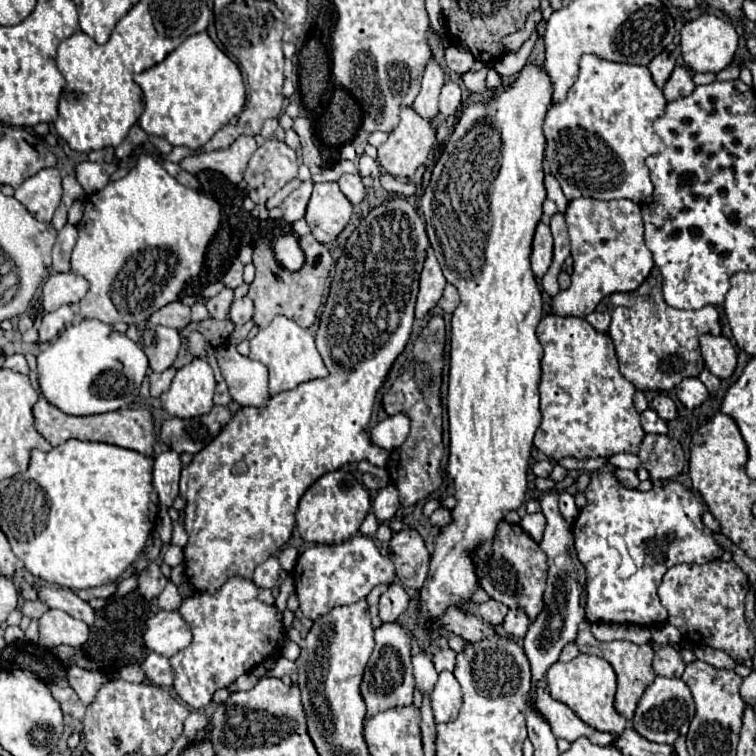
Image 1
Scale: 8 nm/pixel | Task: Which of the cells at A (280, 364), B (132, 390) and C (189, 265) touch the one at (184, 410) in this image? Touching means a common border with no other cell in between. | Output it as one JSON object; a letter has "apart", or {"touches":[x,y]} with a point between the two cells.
{"A":"apart","B":"apart","C":"apart"}

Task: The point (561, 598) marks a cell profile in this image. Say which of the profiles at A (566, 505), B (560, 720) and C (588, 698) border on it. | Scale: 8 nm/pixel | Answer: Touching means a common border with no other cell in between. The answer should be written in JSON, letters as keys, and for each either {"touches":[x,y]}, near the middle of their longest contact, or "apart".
{"A":{"touches":[559,510]},"B":{"touches":[536,694]},"C":{"touches":[549,667]}}

